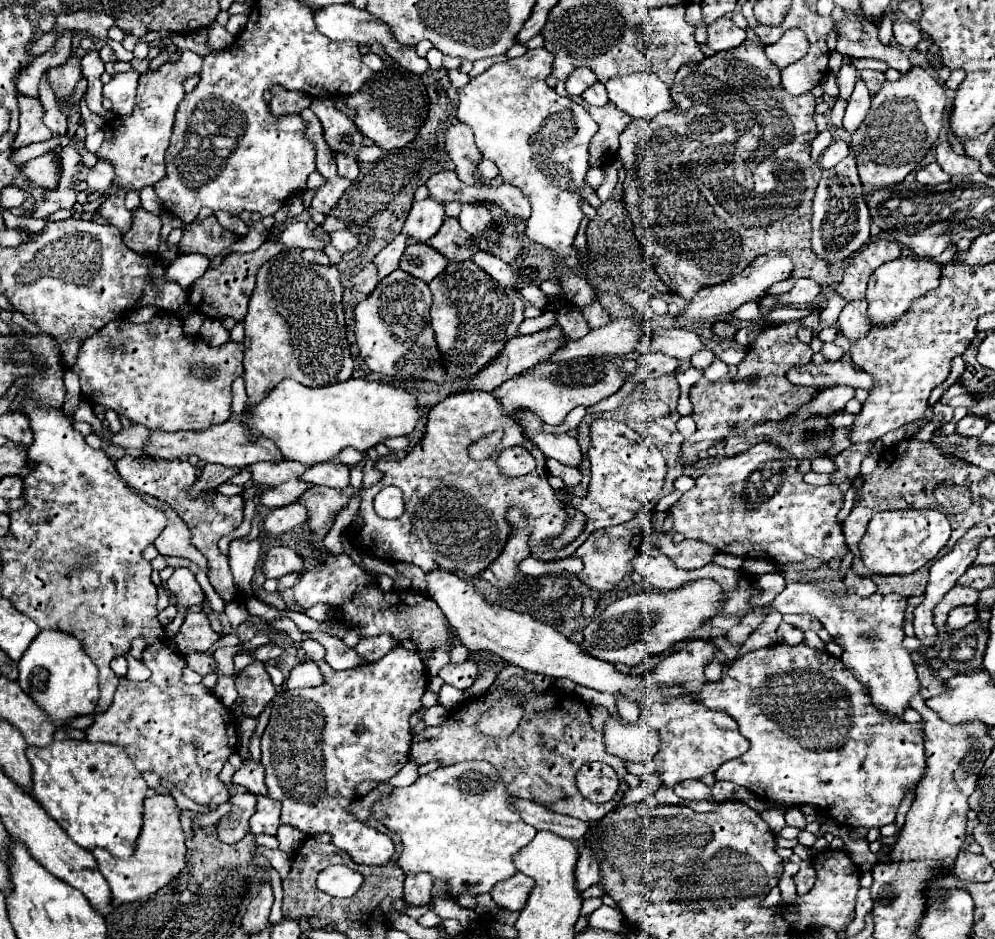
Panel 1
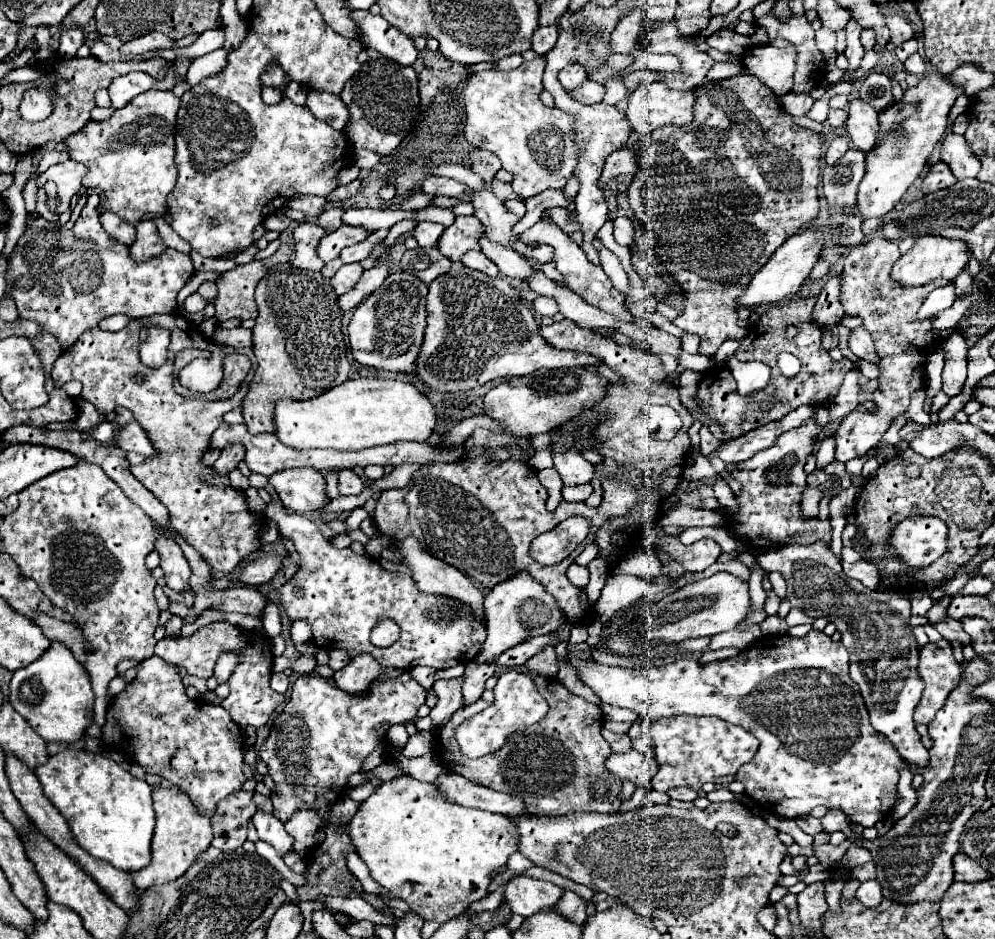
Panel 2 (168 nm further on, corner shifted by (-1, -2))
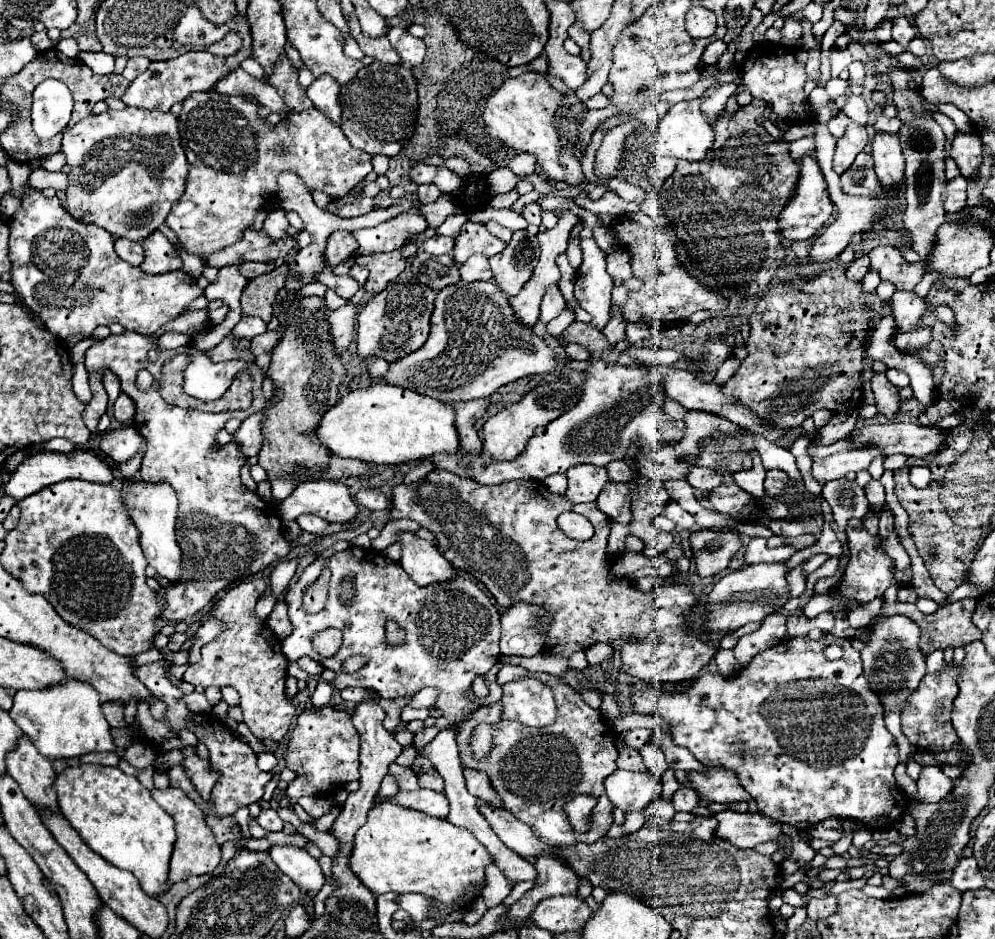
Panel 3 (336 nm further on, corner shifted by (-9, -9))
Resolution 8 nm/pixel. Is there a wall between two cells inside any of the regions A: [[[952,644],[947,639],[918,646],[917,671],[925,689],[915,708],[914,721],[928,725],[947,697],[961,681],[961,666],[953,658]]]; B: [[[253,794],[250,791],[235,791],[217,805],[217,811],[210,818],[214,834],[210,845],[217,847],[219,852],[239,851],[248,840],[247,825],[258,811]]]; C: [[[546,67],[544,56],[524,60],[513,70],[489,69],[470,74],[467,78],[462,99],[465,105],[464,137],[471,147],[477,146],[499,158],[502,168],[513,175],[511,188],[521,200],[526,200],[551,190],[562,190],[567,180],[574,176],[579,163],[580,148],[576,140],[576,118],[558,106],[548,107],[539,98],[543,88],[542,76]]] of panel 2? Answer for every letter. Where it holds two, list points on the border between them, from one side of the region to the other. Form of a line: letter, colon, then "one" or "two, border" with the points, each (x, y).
A: one
B: one
C: one

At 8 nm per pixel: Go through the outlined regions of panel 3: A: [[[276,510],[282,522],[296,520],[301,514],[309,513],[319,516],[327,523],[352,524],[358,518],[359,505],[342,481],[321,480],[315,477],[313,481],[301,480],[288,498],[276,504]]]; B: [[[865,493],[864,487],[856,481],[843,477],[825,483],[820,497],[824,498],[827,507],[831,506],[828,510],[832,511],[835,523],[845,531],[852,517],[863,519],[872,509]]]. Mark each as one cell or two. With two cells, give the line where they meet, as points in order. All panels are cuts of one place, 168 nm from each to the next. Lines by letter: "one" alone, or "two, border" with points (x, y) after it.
A: one
B: one

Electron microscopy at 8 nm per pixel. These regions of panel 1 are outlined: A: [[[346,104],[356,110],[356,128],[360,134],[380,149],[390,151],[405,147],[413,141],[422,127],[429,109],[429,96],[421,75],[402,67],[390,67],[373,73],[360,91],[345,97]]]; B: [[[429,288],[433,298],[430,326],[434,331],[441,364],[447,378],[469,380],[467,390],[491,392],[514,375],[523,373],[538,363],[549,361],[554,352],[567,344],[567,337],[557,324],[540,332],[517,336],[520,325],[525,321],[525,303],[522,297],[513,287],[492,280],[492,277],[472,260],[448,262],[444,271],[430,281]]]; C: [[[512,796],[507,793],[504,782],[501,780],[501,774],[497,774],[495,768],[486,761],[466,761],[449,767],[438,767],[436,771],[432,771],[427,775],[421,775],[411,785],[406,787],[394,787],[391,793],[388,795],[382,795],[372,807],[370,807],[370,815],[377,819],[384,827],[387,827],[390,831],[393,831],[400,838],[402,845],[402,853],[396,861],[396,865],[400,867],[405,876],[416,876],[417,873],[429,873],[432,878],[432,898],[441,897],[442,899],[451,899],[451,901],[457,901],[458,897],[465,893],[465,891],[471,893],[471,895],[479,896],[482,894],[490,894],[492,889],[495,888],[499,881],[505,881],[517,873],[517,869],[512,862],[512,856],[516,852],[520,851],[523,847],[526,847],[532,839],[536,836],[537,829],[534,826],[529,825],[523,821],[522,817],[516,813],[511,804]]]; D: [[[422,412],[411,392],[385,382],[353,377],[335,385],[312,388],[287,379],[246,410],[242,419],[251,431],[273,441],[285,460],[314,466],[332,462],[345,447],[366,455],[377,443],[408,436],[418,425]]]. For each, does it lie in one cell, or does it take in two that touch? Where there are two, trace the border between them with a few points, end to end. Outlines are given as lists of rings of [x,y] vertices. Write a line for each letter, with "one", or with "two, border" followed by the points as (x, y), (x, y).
A: one
B: two, border (516, 336), (504, 345), (501, 354), (492, 363), (480, 372), (477, 372), (470, 380)
C: one
D: one

